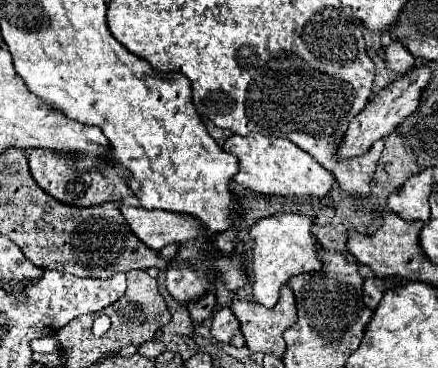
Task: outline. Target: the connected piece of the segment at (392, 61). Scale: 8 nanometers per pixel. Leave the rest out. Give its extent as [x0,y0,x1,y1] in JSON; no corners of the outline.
[384,42,416,74]

